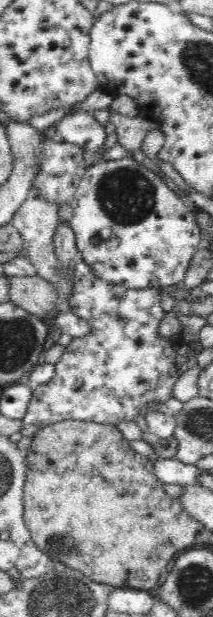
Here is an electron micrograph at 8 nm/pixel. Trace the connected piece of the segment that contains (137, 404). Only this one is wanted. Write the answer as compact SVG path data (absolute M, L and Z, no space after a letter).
M81 258L75 263L73 278L74 286L69 299L70 310L77 317L85 318L91 326L91 331L86 336L73 338L56 363L56 372L52 379L32 390L26 416L20 419L20 432L25 437L32 438L37 431L63 420L94 421L101 424L111 423L114 426L123 421L135 421L139 413L145 413L147 416L157 411L157 403L169 401L173 397L173 387L181 377L178 367L175 366L177 352L171 340L159 335L159 325L166 312L161 306L160 290L127 290L122 286L99 280L91 266Z

